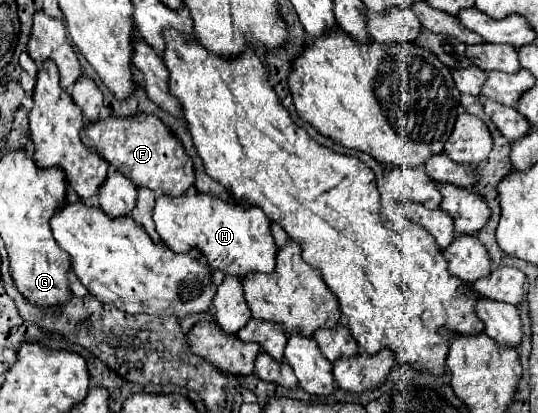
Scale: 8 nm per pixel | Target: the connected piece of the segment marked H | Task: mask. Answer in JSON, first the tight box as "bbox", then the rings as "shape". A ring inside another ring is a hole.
{"bbox":[153,192,277,278],"shape":[[[197,192],[193,196],[167,196],[161,194],[155,204],[153,220],[161,240],[175,252],[187,252],[199,248],[211,268],[223,270],[243,278],[249,272],[273,272],[277,246],[269,230],[269,218],[259,206],[225,202],[217,196]]]}

